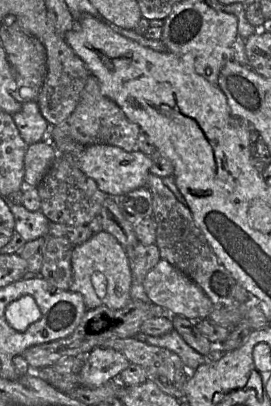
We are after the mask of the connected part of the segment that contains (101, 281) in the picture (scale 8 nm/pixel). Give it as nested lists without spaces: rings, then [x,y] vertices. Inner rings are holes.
[[[96,232],[88,241],[75,246],[72,255],[73,283],[71,290],[83,295],[88,309],[106,306],[124,308],[131,300],[133,272],[125,248],[111,234]]]

